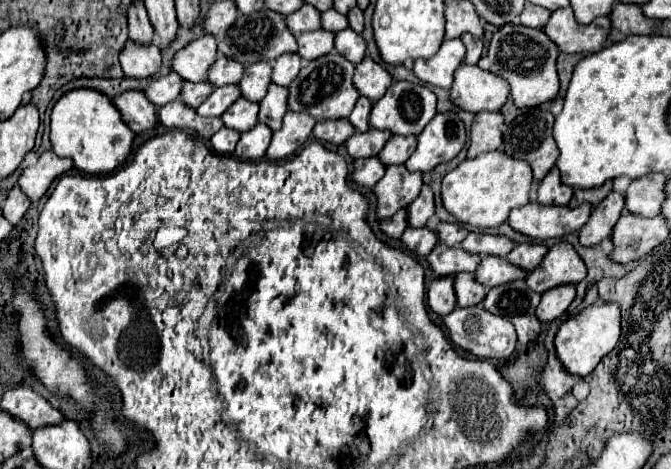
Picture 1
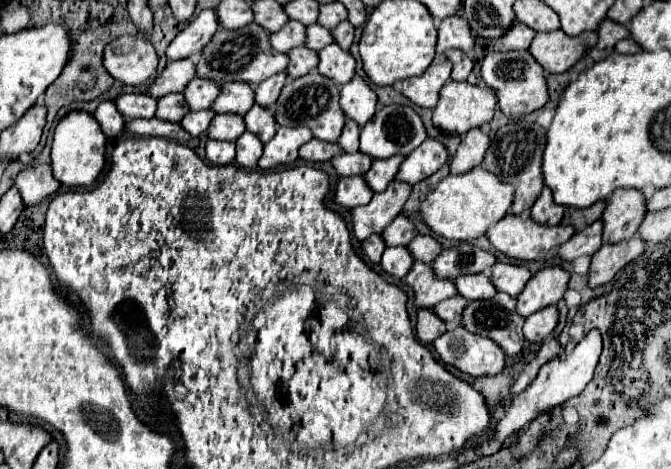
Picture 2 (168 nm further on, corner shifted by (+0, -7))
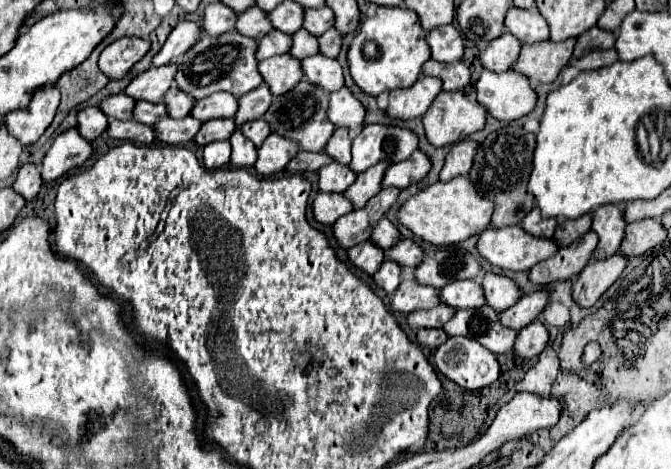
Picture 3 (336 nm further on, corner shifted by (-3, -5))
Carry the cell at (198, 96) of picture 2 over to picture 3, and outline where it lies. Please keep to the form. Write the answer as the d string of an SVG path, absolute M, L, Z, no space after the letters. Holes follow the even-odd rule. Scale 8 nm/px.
M172 87L172 91L168 91L164 95L164 103L168 105L170 117L180 119L192 111L196 99L192 99L192 95L184 95L184 91L176 91L176 87Z

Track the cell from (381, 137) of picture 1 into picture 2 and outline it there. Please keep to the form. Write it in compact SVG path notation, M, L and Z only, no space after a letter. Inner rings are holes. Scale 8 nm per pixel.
M343 153L331 159L331 165L335 167L339 177L353 177L353 175L363 175L369 171L373 161L369 157L361 157L361 153Z

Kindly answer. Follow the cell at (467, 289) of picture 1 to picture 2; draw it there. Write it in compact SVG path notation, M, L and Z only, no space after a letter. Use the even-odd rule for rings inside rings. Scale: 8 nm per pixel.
M455 295L455 297L449 297L449 299L441 301L439 305L435 305L435 307L433 307L433 313L435 313L441 321L451 323L451 321L459 321L459 319L461 319L461 313L463 313L465 305L467 305L467 301L461 301L461 297Z

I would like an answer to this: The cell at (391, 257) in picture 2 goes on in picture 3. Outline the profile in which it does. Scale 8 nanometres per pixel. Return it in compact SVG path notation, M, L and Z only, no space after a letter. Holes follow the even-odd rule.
M386 259L382 267L374 273L376 285L380 285L386 293L394 293L396 287L400 285L400 265L392 259Z

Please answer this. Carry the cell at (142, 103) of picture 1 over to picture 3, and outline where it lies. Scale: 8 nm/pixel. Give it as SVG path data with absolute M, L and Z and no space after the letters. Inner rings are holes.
M86 107L78 113L78 131L88 141L94 141L108 127L108 117L100 113L100 107Z

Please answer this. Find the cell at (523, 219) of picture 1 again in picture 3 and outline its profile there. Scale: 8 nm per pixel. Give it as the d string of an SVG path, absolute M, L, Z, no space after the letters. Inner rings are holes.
M520 225L502 227L500 231L496 231L496 227L488 227L484 233L480 233L478 251L484 259L500 269L526 271L556 255L558 243L556 239L536 239Z

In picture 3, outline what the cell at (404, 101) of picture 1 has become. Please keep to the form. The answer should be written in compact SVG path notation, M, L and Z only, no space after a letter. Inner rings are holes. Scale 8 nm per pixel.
M394 123L366 125L352 141L350 167L356 173L366 171L378 161L398 163L418 149L418 135L412 129Z

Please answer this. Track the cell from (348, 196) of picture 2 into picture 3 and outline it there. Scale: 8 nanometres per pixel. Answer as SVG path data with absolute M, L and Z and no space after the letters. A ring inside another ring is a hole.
M318 193L312 207L314 207L316 221L326 223L326 225L336 223L336 219L340 219L342 215L354 209L352 201L348 201L344 193Z

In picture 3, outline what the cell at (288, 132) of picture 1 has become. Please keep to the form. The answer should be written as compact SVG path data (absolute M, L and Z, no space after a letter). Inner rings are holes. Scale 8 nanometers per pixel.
M272 133L262 147L258 149L258 161L254 165L254 169L260 175L274 175L286 169L286 165L290 163L290 159L296 157L296 153L300 151L300 147L296 147L296 143L292 143L290 139L284 139L282 135Z

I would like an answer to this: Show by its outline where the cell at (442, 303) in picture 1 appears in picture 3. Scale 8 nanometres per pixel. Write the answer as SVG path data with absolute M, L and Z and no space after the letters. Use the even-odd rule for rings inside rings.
M428 327L420 329L416 333L416 337L418 337L418 343L422 343L426 347L438 347L438 345L442 345L448 339L444 329L428 329Z

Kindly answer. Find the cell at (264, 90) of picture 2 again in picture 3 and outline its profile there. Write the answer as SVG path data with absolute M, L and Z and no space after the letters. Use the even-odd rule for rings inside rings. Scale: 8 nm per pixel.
M260 85L256 91L250 91L248 95L242 95L238 113L234 117L236 125L240 127L246 121L260 119L264 115L264 111L268 111L270 105L272 105L272 93L268 91L268 85Z

